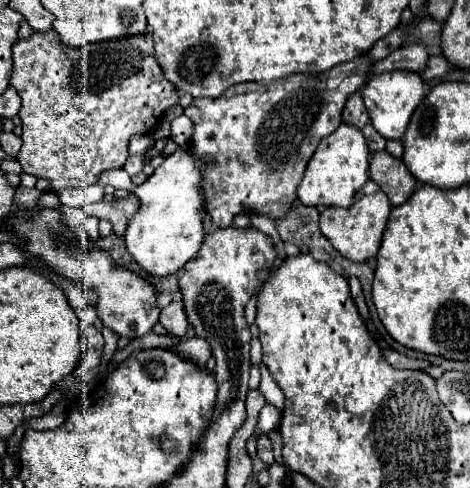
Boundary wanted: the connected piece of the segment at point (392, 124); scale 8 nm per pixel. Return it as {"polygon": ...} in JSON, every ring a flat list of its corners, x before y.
{"polygon":[[382,73,380,77,372,77,372,85,366,85,362,89,362,97,364,97,364,105,368,109,374,129,384,139,400,141,406,133,406,127,410,123,414,109,420,105,426,93,424,93,424,83,418,73]]}

